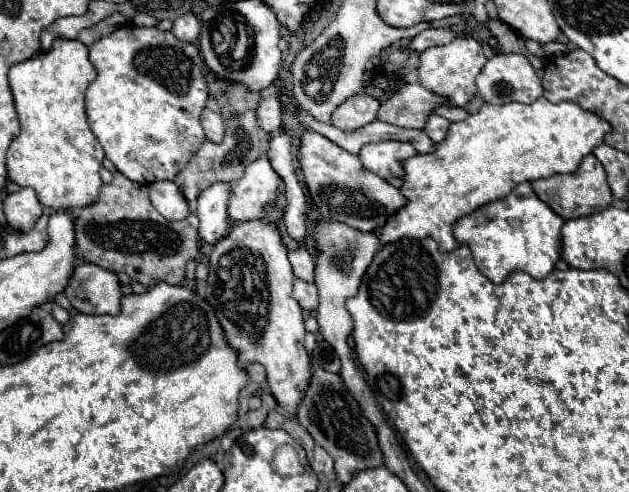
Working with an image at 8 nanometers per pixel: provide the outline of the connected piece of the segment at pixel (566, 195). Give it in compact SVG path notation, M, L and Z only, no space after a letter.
M592 153L584 157L584 161L580 163L576 173L536 179L536 181L532 181L532 189L536 191L536 195L544 203L548 203L564 219L594 215L594 213L600 213L602 209L608 209L612 203L612 191L610 191L610 185L606 181L606 171L604 171L602 163Z

